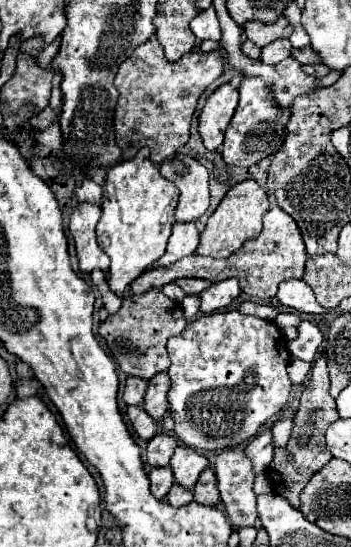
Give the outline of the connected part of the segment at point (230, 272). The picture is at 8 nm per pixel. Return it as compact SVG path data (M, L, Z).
M272 205L266 215L268 217L264 219L264 229L262 229L260 237L246 241L246 249L238 249L228 259L210 259L210 257L202 257L202 255L194 253L190 257L184 257L182 261L176 261L174 265L166 265L166 267L156 265L156 269L148 269L146 273L142 273L142 277L138 277L138 281L134 281L134 285L130 285L130 291L144 293L152 287L162 287L162 285L172 283L182 277L200 277L200 279L208 279L210 283L218 283L222 279L236 277L246 295L258 297L258 299L274 297L278 291L278 285L282 281L302 279L304 263L306 263L308 255L304 249L300 229L288 213L284 213L280 207Z

